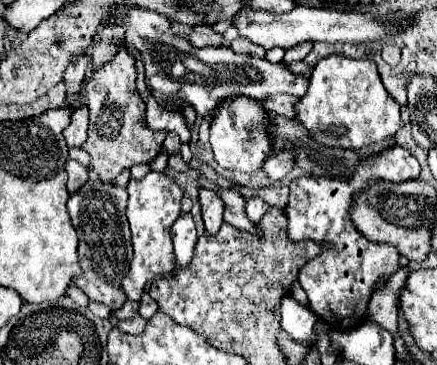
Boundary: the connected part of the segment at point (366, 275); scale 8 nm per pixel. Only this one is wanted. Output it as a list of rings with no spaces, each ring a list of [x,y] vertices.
[[[397,145],[379,155],[375,161],[359,165],[359,171],[351,181],[315,175],[291,181],[289,203],[285,207],[287,237],[295,243],[311,239],[329,245],[329,249],[311,259],[299,271],[299,283],[309,297],[309,309],[333,329],[349,329],[361,323],[365,319],[365,309],[377,279],[389,277],[399,269],[399,253],[393,245],[371,243],[353,225],[349,209],[355,193],[361,193],[361,189],[367,189],[373,181],[399,183],[409,179],[419,179],[419,161],[407,149]]]

